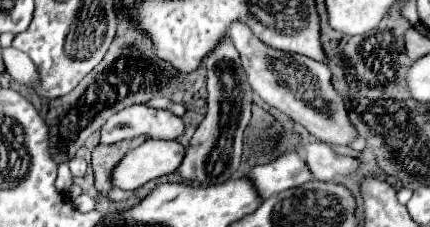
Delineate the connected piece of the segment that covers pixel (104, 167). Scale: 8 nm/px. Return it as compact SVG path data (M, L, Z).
M134 138L134 140L126 140L122 144L112 144L112 146L96 146L94 154L92 154L92 168L94 168L94 178L96 178L96 188L100 190L102 196L108 196L112 184L110 184L110 168L132 148L140 146L144 142L144 138Z

